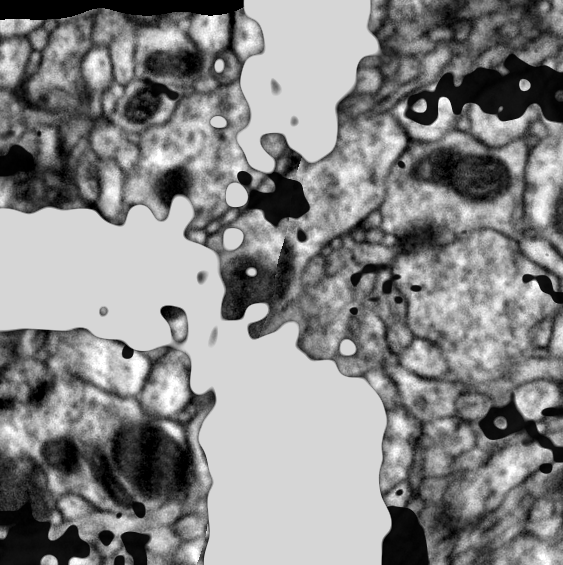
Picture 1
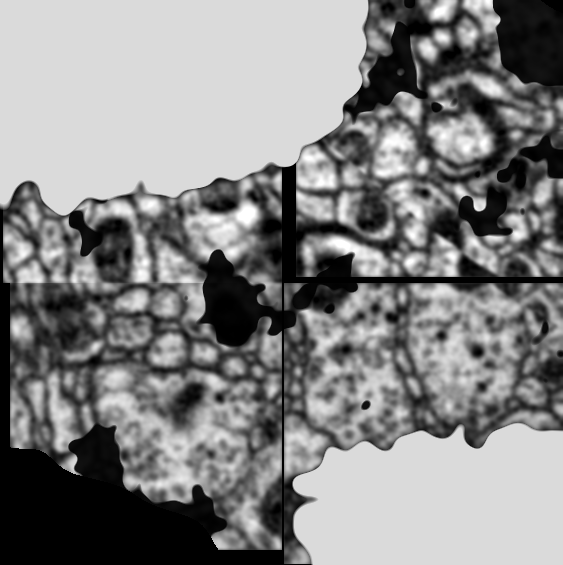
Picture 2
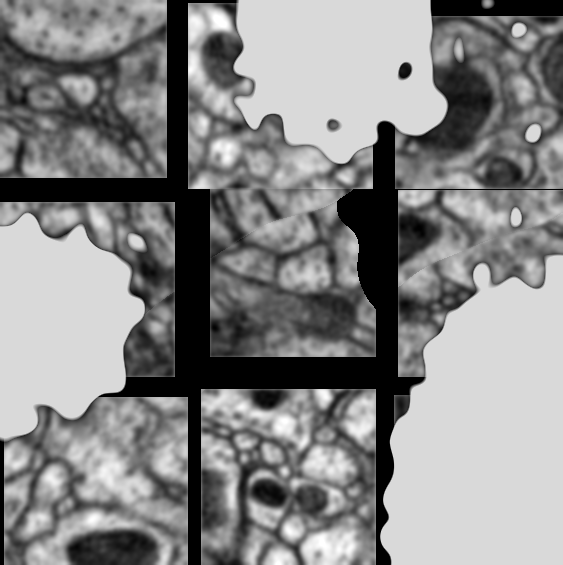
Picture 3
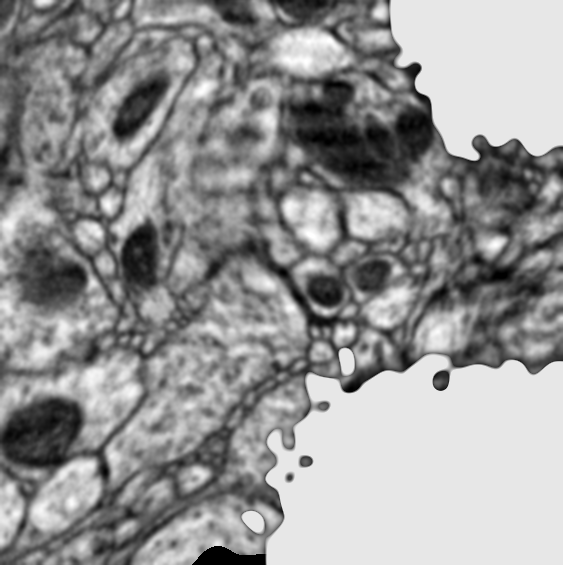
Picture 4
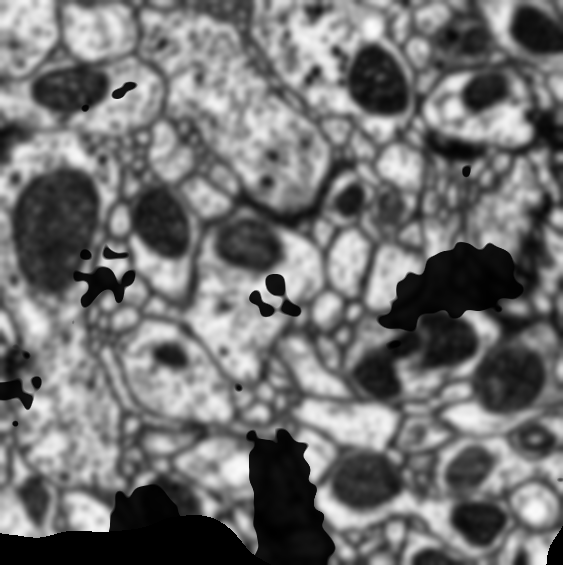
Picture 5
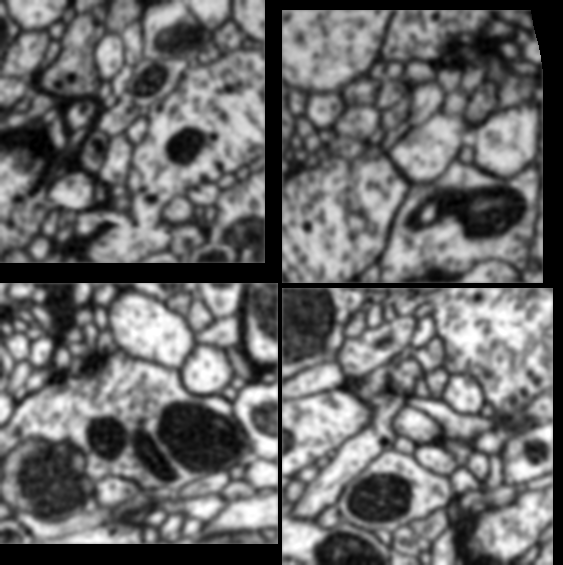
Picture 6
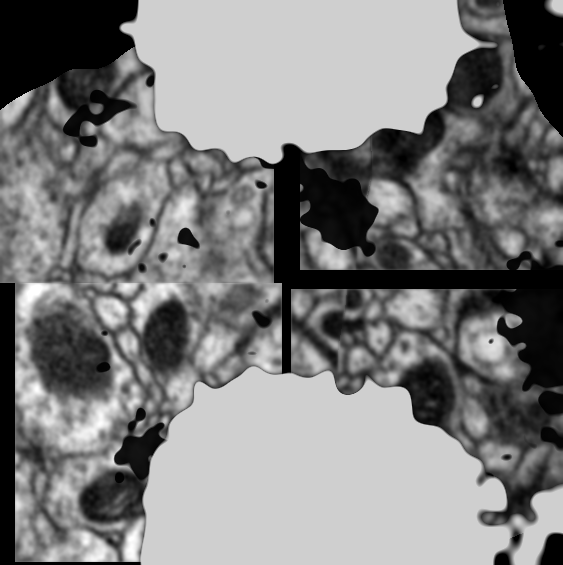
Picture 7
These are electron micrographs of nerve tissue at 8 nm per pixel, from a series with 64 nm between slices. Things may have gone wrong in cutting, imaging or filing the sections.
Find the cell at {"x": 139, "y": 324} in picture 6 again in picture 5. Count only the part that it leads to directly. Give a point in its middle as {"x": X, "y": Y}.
{"x": 391, "y": 277}

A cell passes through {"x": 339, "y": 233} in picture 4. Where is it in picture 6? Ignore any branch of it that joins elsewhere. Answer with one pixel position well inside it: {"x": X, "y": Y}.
{"x": 206, "y": 371}

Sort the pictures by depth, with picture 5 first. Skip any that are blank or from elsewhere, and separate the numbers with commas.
5, 7, 4, 2, 3, 1, 6

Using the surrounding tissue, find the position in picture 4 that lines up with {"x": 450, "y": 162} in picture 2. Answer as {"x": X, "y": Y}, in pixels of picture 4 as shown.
{"x": 415, "y": 346}

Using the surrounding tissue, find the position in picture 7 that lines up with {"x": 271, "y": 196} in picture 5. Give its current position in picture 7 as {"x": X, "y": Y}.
{"x": 270, "y": 343}

